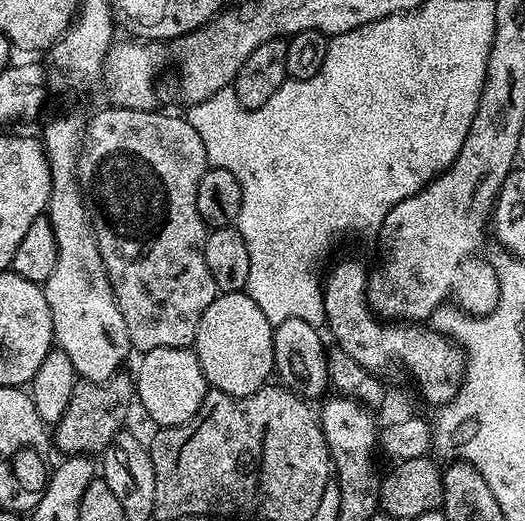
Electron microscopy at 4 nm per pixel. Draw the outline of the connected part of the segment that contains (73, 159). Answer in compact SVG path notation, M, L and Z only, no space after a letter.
M75 114L57 117L45 129L43 144L45 154L49 159L51 171L51 191L47 216L55 231L57 240L57 262L55 271L44 281L43 288L47 307L51 307L51 323L53 324L53 340L56 348L61 349L71 359L78 378L87 381L106 381L114 376L117 369L125 361L125 356L131 353L127 323L123 323L123 315L117 306L113 288L109 282L109 273L105 270L103 255L99 251L99 243L93 234L93 224L89 211L85 208L85 197L81 193L81 185L77 182L77 161L81 158L81 145L85 141L86 122L80 121Z

